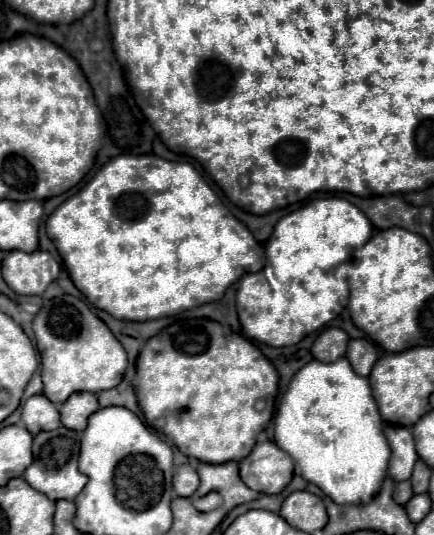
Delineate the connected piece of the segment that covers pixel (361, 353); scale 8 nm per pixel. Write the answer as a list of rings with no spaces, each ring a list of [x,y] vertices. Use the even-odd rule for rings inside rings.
[[[349,340],[349,348],[347,348],[347,360],[353,364],[353,370],[359,376],[369,376],[375,360],[377,360],[377,346],[367,340]]]

